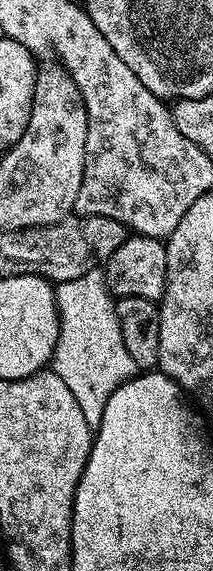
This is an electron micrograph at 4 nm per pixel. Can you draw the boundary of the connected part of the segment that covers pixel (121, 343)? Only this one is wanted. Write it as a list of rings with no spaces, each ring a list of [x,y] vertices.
[[[102,268],[90,269],[85,271],[85,275],[77,275],[77,279],[58,282],[55,285],[55,302],[59,308],[59,338],[53,372],[61,375],[65,387],[73,391],[73,399],[77,399],[87,422],[98,427],[105,403],[109,403],[109,395],[137,373],[129,351],[125,351],[125,339],[121,339],[116,298],[107,286],[106,272]]]

